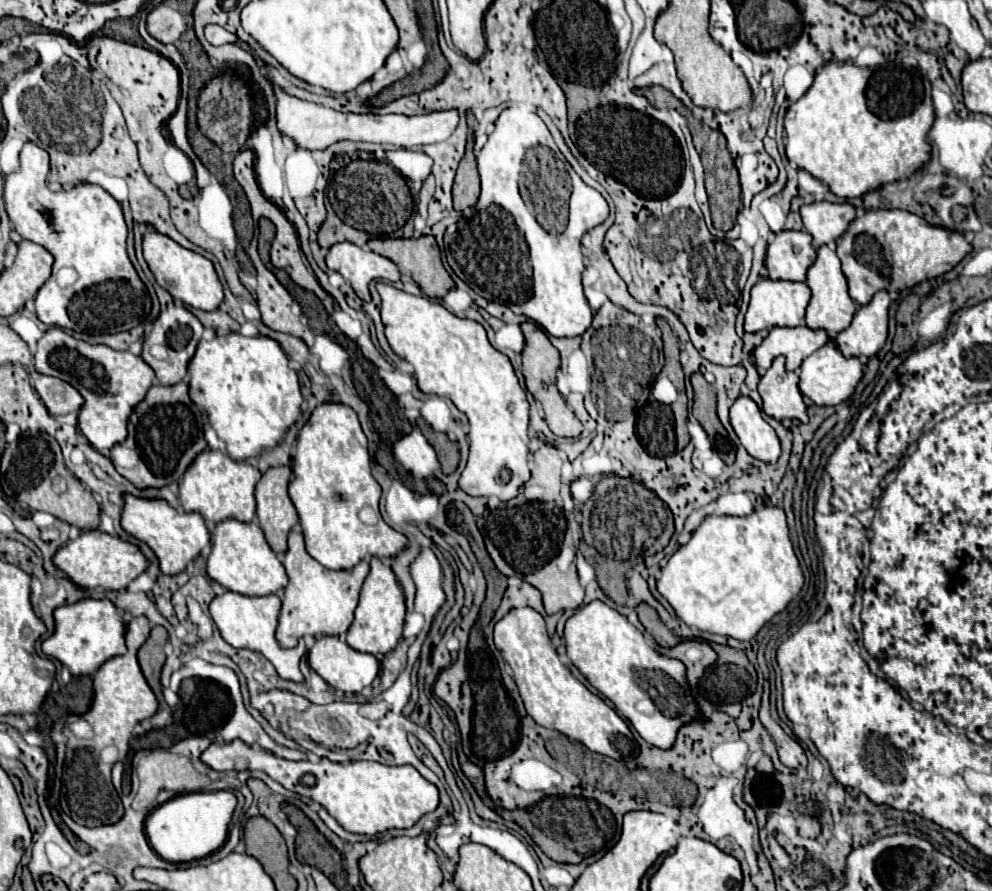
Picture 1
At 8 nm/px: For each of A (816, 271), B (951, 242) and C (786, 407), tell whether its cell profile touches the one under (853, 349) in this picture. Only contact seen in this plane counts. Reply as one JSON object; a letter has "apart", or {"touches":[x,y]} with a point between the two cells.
{"A":{"touches":[848,324]},"B":{"touches":[873,295]},"C":"apart"}

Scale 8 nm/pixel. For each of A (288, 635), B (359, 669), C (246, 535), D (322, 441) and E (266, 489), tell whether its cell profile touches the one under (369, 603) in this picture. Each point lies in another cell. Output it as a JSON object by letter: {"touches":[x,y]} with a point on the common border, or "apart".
{"A":{"touches":[359,599]},"B":{"touches":[360,651]},"C":"apart","D":{"touches":[378,557]},"E":"apart"}

